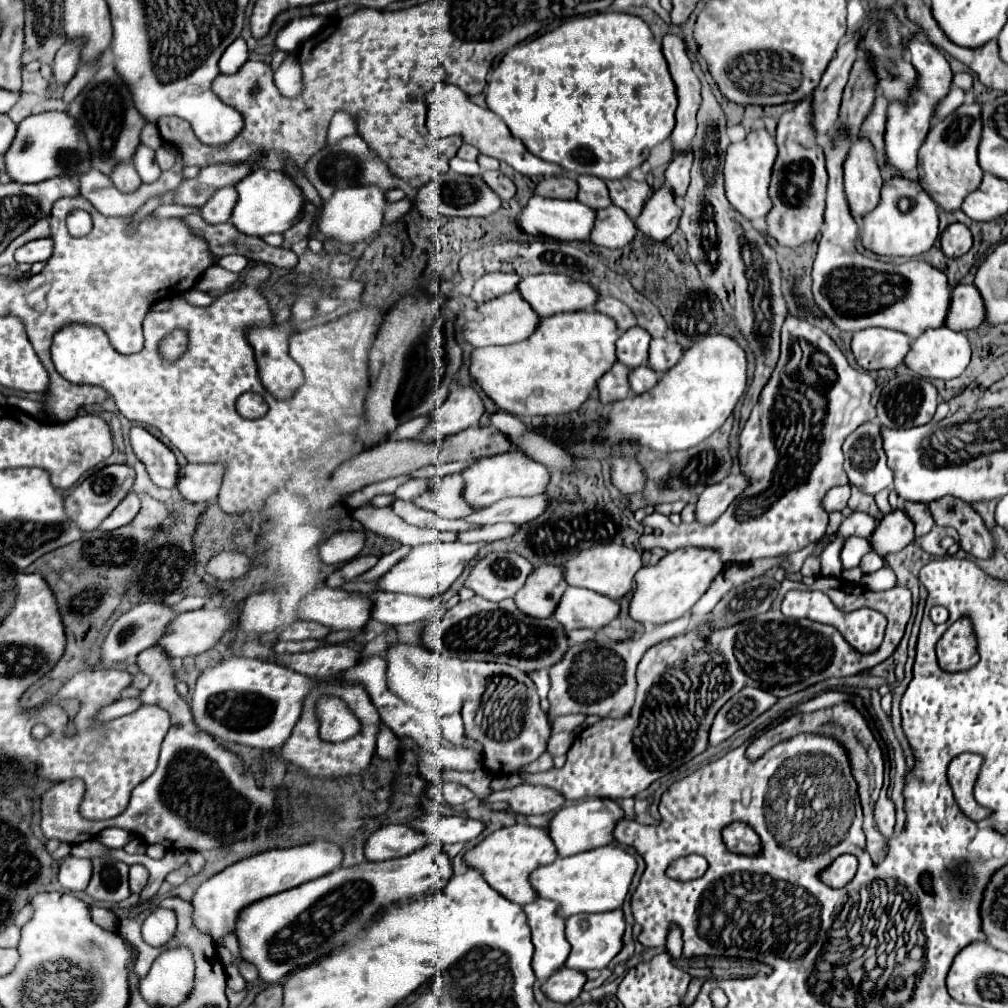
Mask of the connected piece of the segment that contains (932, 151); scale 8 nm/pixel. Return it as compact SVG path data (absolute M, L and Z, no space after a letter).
M979 102L963 104L929 130L923 146L919 148L919 164L917 164L919 184L933 196L933 200L941 208L949 212L961 208L963 200L971 192L975 192L981 184L983 170L977 162L977 146L981 142L981 130L983 130L981 104Z

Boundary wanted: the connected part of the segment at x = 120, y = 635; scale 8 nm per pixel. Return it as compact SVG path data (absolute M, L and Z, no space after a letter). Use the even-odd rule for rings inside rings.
M143 602L143 604L137 604L133 606L129 612L121 614L115 624L111 626L103 646L101 646L101 652L107 660L111 662L123 662L131 656L137 656L141 654L143 650L151 648L153 644L157 644L157 640L167 632L169 624L173 622L173 618L177 616L179 612L173 610L173 606L167 606L167 604L161 604L161 602Z

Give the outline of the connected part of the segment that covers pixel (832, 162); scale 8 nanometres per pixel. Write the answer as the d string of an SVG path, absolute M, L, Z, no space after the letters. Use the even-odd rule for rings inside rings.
M837 124L833 130L827 132L825 150L827 150L827 172L829 172L829 188L827 188L827 210L825 210L825 226L823 236L819 242L819 250L813 264L813 294L815 304L825 312L827 318L833 320L833 324L839 330L857 332L871 326L881 326L889 330L899 330L911 336L913 340L919 338L927 328L941 328L945 326L945 318L951 306L951 288L947 284L947 276L933 268L931 264L923 260L909 260L903 264L893 262L881 262L877 258L869 258L861 254L855 246L857 240L857 222L849 212L847 198L843 192L843 162L847 156L847 150L851 146L851 140L847 140L841 124Z

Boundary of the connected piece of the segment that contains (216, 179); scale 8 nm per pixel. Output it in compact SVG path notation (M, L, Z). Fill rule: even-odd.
M213 164L201 170L195 180L185 180L175 196L177 204L201 208L215 190L225 186L235 186L253 170L253 164Z

